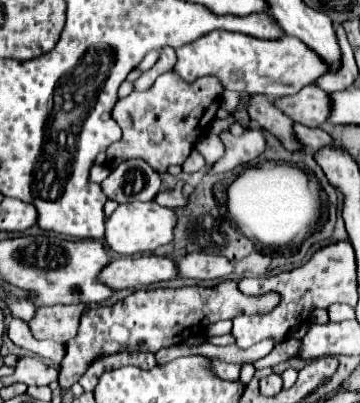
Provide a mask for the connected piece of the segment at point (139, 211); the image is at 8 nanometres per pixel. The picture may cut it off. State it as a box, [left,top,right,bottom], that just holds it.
[105,202,175,256]

